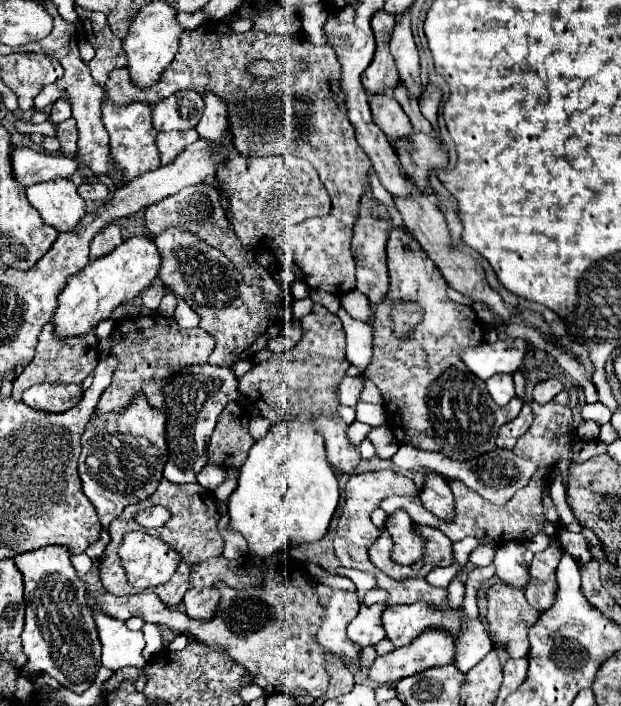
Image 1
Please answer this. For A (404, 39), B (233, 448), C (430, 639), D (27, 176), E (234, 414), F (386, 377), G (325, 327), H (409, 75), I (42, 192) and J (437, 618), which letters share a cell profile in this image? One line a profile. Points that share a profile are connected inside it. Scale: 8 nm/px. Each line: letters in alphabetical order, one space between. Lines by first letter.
A H
B E
C
D
F
G
I
J

